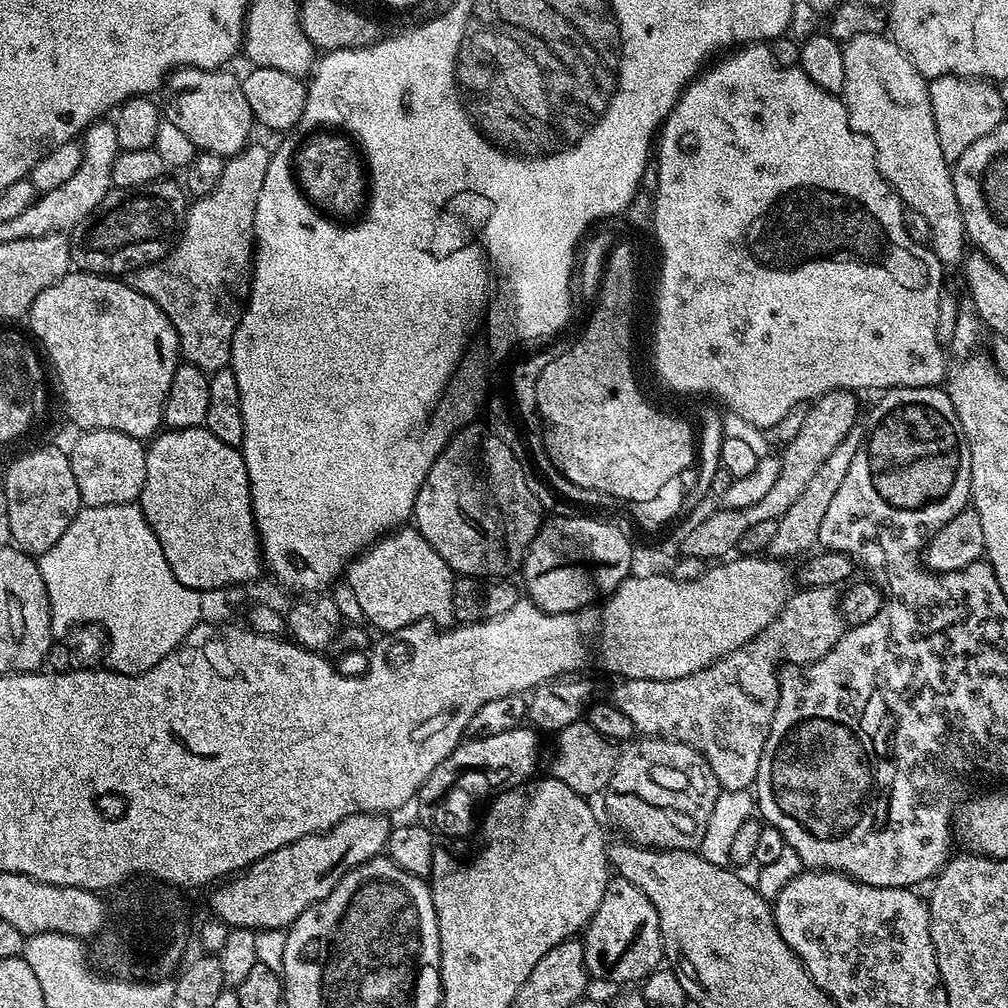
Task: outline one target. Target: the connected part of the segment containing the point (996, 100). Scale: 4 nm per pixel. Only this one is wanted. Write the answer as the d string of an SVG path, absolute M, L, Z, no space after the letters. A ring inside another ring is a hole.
M940 76L929 81L931 110L934 114L934 126L938 130L938 142L942 146L942 154L950 162L962 158L967 147L978 142L986 134L1005 123L1004 100L991 81L977 80L961 76Z

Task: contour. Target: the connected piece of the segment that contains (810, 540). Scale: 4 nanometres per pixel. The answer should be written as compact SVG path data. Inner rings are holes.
M859 427L852 428L850 434L846 434L846 438L842 438L842 442L838 442L838 447L830 453L830 458L826 458L826 462L822 462L822 466L818 466L818 470L814 470L814 478L810 478L810 482L806 482L806 490L802 490L802 494L798 494L794 506L790 506L790 510L786 510L786 514L782 514L776 521L778 531L774 534L774 539L768 547L767 555L769 557L781 562L788 562L791 561L791 556L801 555L800 557L803 557L820 544L822 518L825 516L827 508L830 507L834 494L838 494L838 486L842 486L842 481L846 479L846 470L850 470L850 462L854 462L854 454L858 454L860 443L863 441L864 432Z

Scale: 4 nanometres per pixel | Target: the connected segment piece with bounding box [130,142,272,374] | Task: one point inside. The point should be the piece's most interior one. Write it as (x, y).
(202, 284)

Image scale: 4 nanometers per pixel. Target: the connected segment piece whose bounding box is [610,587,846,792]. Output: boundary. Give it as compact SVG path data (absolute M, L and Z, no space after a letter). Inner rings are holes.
M801 587L789 595L784 608L766 628L738 650L694 674L686 674L686 678L621 679L610 703L630 717L641 737L660 736L694 746L710 762L723 791L748 790L756 783L758 762L762 762L762 750L778 706L781 667L822 658L838 642L845 627L836 588Z

